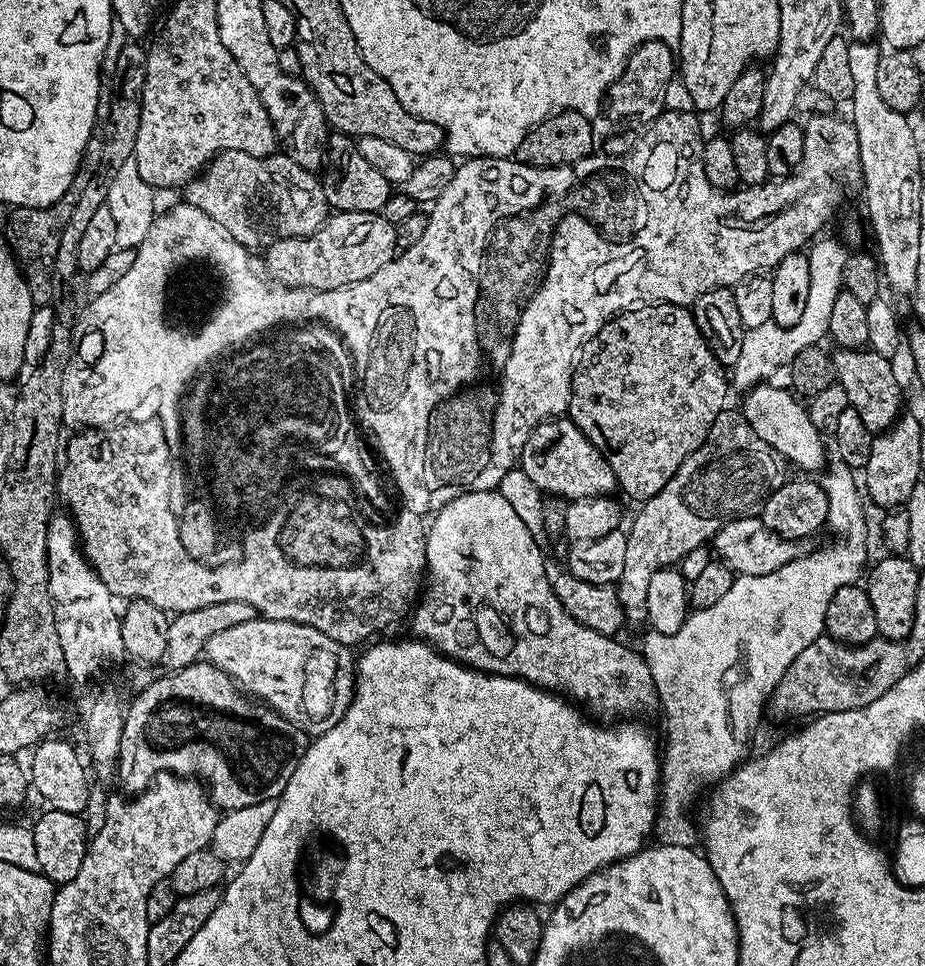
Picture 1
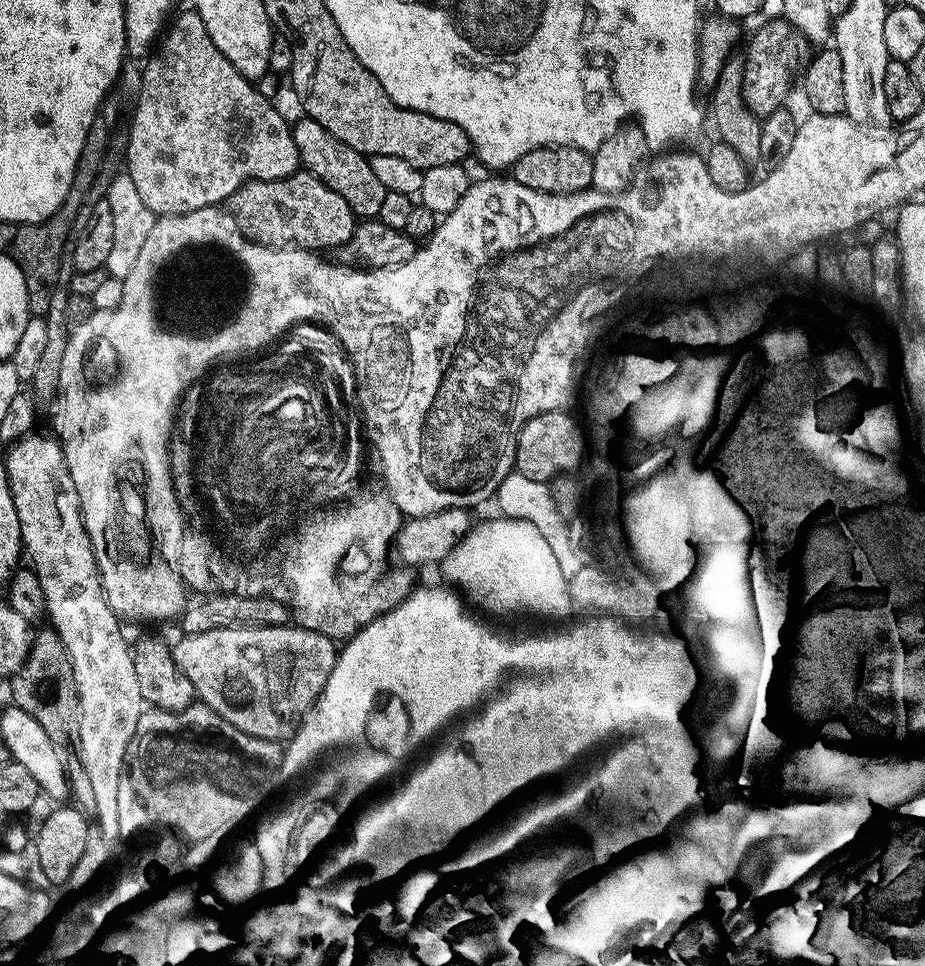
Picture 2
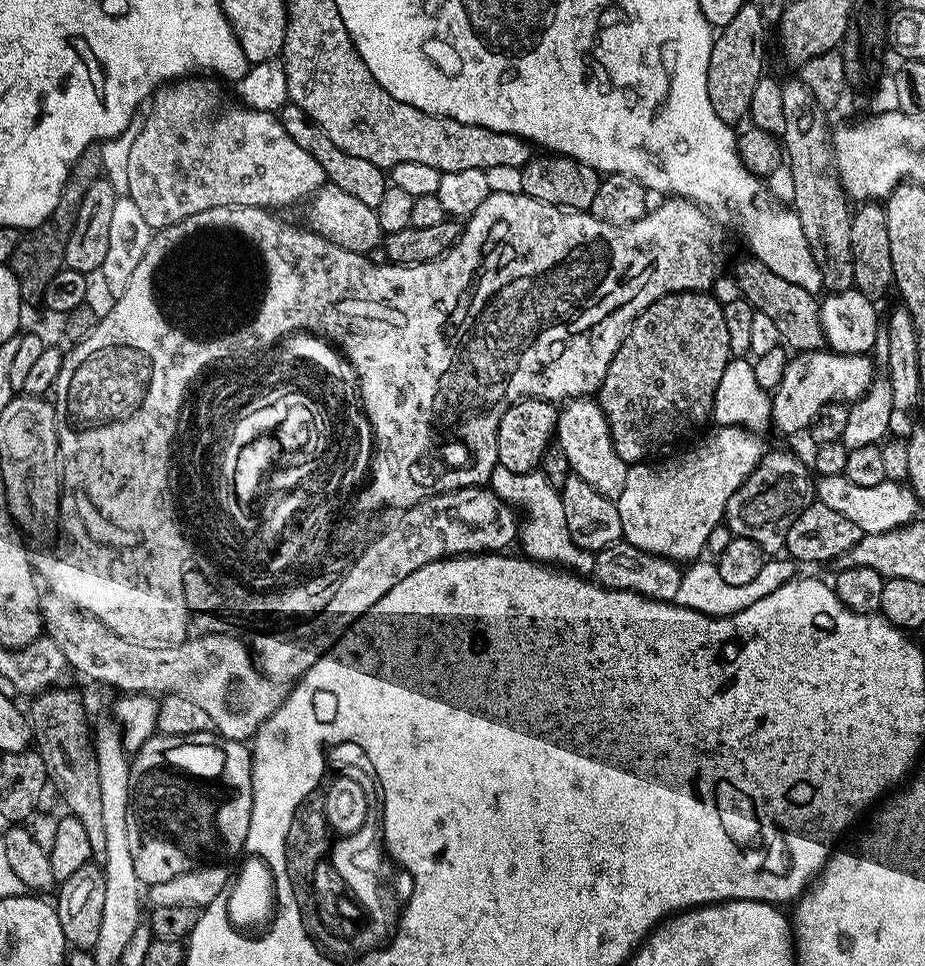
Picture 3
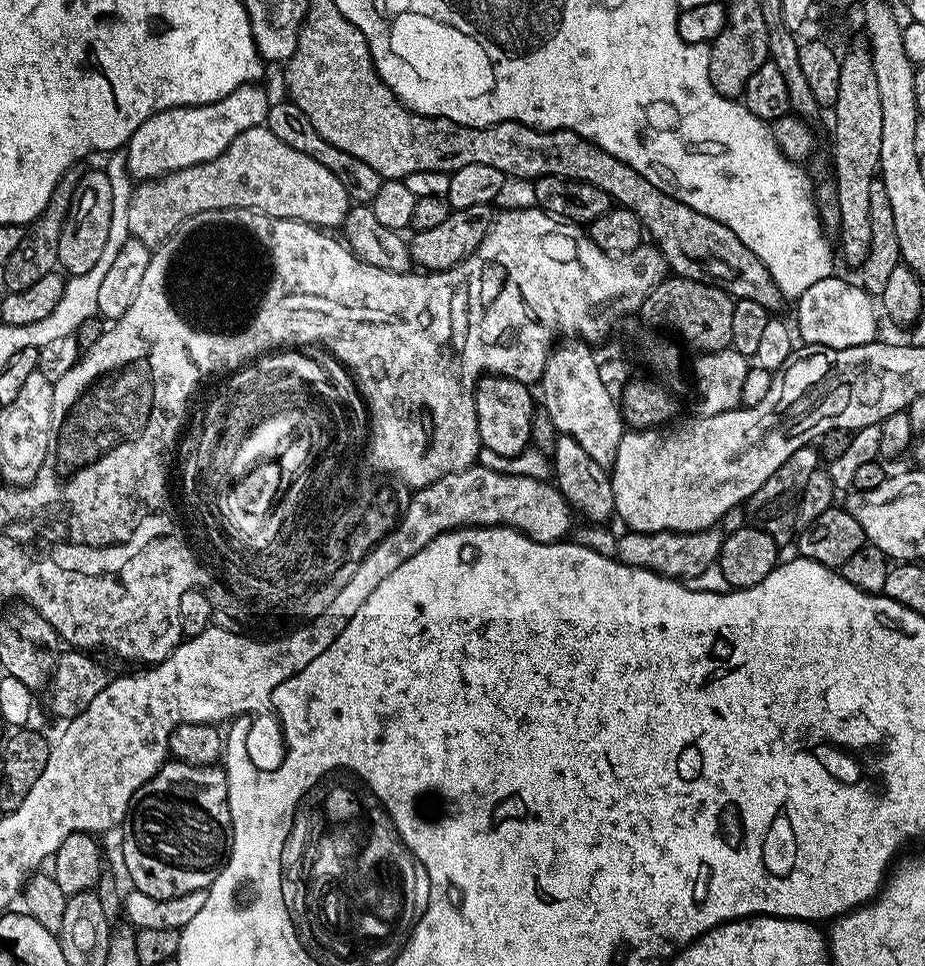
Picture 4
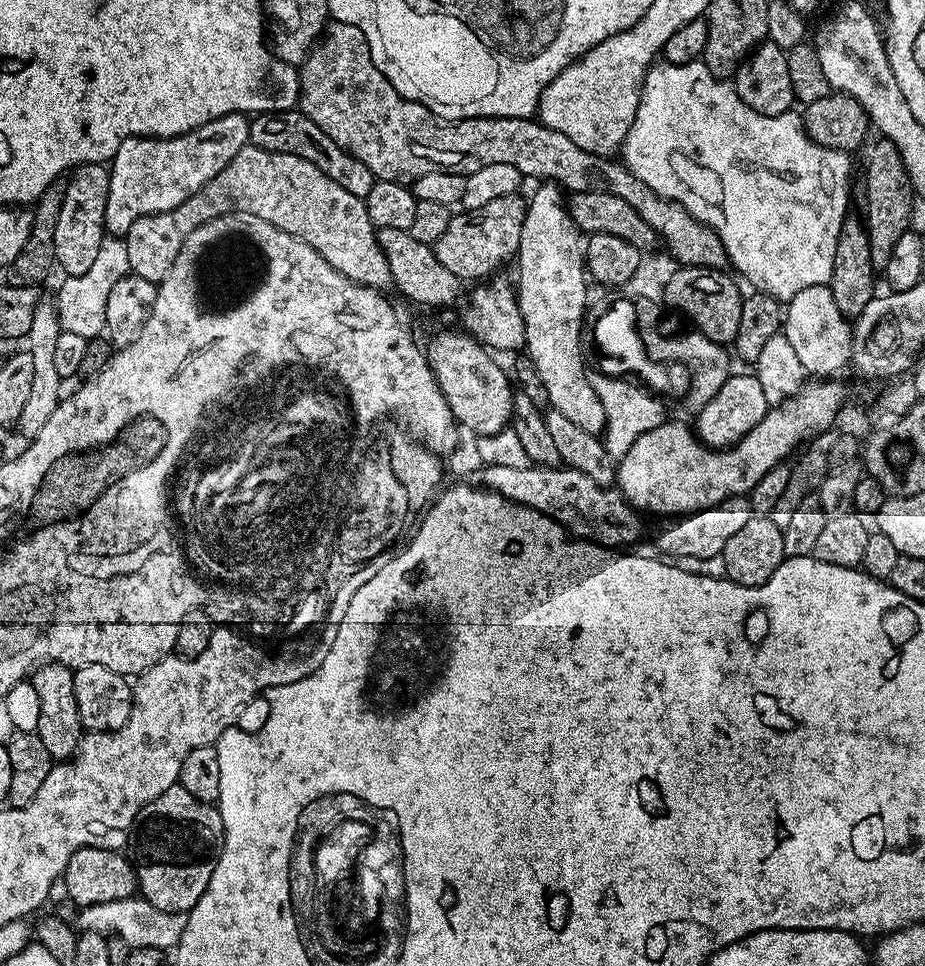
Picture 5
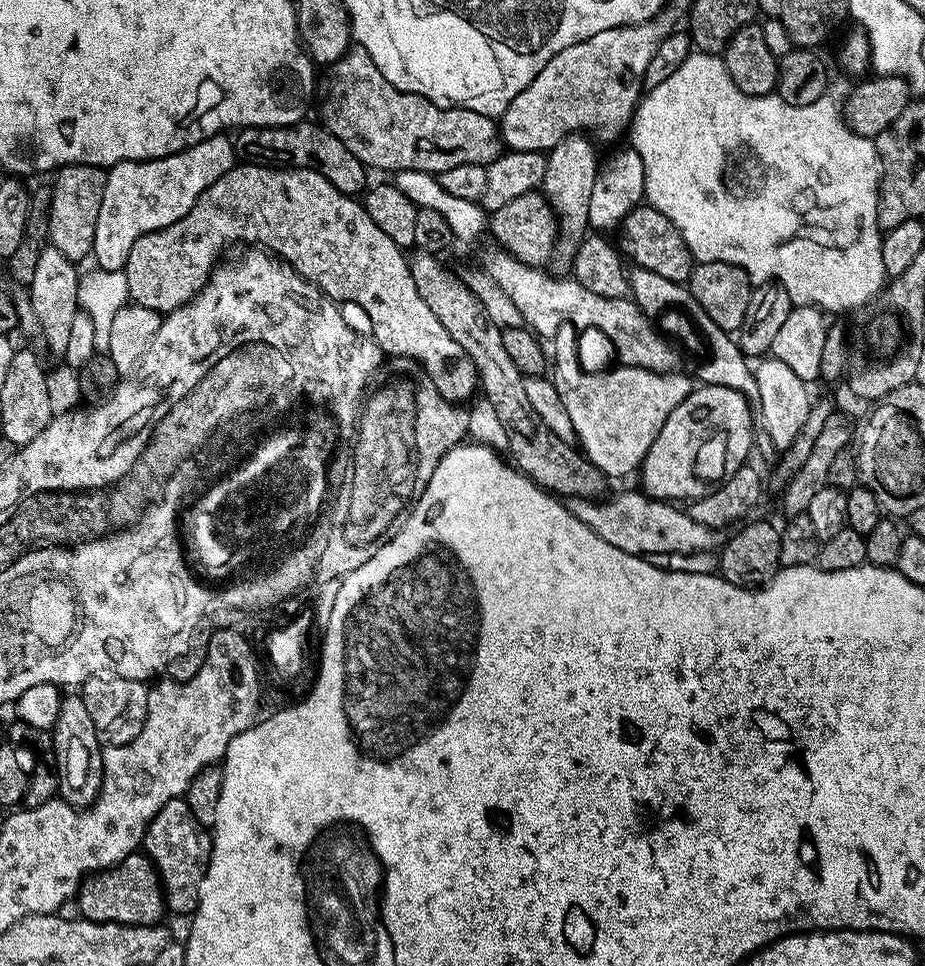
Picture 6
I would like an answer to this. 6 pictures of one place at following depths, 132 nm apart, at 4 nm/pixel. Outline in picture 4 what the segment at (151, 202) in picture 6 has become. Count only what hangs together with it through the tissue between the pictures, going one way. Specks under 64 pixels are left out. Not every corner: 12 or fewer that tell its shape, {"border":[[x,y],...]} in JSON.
{"border":[[243,84],[218,102],[167,108],[126,145],[133,181],[222,155],[261,127],[270,99]]}

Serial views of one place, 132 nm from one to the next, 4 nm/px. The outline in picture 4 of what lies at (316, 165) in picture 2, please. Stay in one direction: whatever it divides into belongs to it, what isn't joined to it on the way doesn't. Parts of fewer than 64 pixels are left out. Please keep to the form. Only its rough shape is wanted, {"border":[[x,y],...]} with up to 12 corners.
{"border":[[287,98],[266,127],[278,142],[322,162],[353,201],[382,183],[362,158],[338,150]]}

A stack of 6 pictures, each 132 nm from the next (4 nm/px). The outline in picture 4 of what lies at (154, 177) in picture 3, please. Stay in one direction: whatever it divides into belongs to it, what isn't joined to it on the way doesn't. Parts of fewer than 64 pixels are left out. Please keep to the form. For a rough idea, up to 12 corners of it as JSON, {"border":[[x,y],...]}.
{"border":[[242,130],[223,154],[135,187],[131,239],[206,210],[336,230],[348,191],[322,162]]}

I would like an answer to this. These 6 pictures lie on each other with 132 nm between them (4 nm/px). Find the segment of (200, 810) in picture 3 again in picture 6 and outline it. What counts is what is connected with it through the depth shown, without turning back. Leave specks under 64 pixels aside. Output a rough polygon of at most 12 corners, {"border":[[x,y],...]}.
{"border":[[187,799],[166,802],[144,831],[167,911],[191,917],[212,857]]}

